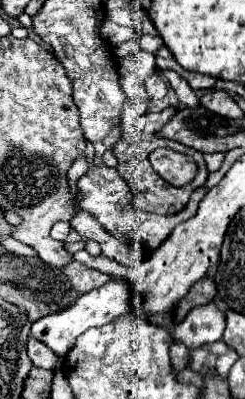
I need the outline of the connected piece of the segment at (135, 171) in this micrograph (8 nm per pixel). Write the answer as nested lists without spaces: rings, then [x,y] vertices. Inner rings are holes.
[[[169,106],[169,108],[165,108],[165,110],[157,112],[157,114],[145,114],[145,116],[141,116],[141,118],[145,118],[145,134],[143,134],[143,140],[131,140],[131,142],[119,140],[119,142],[115,144],[113,154],[115,154],[115,158],[119,160],[117,172],[119,172],[119,174],[125,178],[125,182],[129,184],[129,188],[131,188],[131,192],[133,192],[133,196],[135,196],[135,198],[133,198],[133,206],[137,206],[137,210],[155,212],[155,214],[175,214],[175,212],[179,212],[179,210],[185,208],[185,204],[187,204],[187,200],[189,200],[189,194],[191,194],[195,188],[203,186],[205,180],[207,180],[207,176],[209,176],[207,164],[205,164],[201,152],[197,152],[197,150],[193,150],[193,148],[187,148],[187,146],[183,146],[183,144],[179,144],[179,142],[175,142],[175,140],[163,138],[163,136],[157,132],[157,130],[161,130],[161,128],[165,126],[165,122],[169,122],[175,114],[177,114],[177,108],[173,108],[173,106]],[[161,146],[173,148],[173,150],[183,152],[183,154],[191,154],[191,156],[195,158],[195,162],[197,162],[197,166],[199,166],[199,172],[197,172],[195,182],[191,182],[191,186],[175,188],[175,186],[171,186],[169,182],[165,182],[163,178],[157,176],[157,172],[151,168],[147,156],[151,154],[151,150],[161,148]]]

